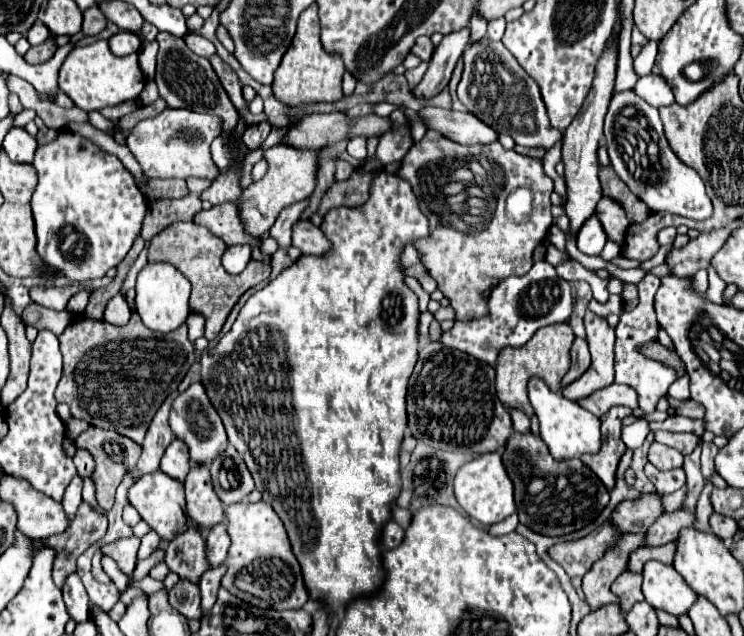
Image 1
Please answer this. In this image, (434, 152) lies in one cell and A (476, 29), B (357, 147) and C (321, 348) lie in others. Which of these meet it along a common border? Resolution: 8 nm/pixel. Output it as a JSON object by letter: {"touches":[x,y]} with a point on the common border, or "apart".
{"A":"apart","B":"apart","C":{"touches":[418,205]}}

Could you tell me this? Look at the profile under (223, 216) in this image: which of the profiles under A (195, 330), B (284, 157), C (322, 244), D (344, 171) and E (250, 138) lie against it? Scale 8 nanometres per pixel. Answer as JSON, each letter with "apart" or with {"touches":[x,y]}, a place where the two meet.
{"A":"apart","B":{"touches":[244,223]},"C":"apart","D":"apart","E":"apart"}

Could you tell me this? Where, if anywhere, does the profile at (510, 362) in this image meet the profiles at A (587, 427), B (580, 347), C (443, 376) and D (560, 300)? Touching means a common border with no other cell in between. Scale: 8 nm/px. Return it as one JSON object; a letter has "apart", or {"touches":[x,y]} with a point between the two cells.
{"A":{"touches":[545,385]},"B":{"touches":[569,364]},"C":{"touches":[496,391]},"D":{"touches":[527,340]}}

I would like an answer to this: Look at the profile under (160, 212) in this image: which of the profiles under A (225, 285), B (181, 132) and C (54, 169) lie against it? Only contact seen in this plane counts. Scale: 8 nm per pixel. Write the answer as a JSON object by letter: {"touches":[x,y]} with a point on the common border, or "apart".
{"A":{"touches":[168,225]},"B":{"touches":[199,177]},"C":{"touches":[144,218]}}

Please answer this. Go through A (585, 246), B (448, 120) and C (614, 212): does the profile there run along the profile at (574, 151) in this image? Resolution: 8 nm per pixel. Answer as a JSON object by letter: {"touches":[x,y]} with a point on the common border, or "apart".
{"A":{"touches":[583,224]},"B":"apart","C":{"touches":[596,205]}}

